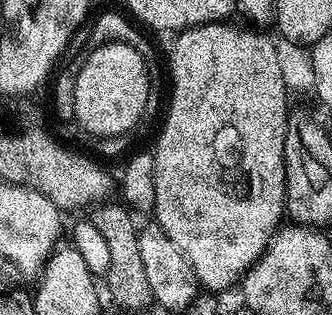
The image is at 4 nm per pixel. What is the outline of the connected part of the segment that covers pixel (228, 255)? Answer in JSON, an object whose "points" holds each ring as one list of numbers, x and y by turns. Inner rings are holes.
{"points":[[216,22,213,24,198,24,195,28,185,28,182,32,174,37,175,45,171,48,171,76,169,72,169,88,171,92,171,109,167,112,167,121,163,124,163,129,159,132,159,141,153,145,155,154,155,181,157,182,157,198,155,199,155,211,153,213,154,223,161,226,161,230,165,230,165,234,169,234,169,239,185,254,185,258,189,258,189,266,193,266,195,276,198,278,200,285,206,291,216,294,223,294,226,288,231,288,242,281,243,276,254,266,259,255,267,249,267,244,271,237,275,235,280,227,281,221,285,216,285,205,287,202,287,179,285,178,285,162,283,155,285,154,285,130,287,129,287,113,289,111,289,103,287,104,287,80,283,77,283,64,279,61,279,52,275,49,275,44,269,37,263,33,263,30,256,30,251,26,239,26,243,28,234,28,231,22]]}

